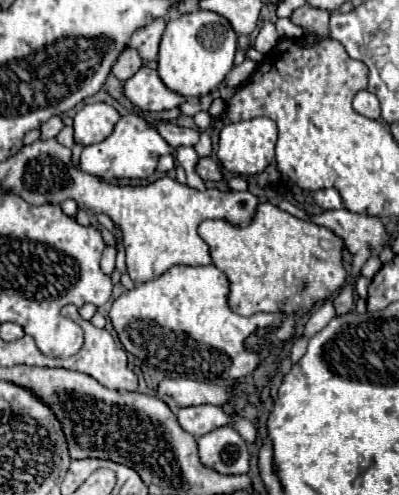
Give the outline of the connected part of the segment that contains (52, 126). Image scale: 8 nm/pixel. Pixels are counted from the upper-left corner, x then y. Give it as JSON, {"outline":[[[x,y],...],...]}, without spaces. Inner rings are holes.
{"outline":[[[51,117],[41,125],[41,139],[53,139],[61,131],[61,127],[63,127],[61,117]]]}

